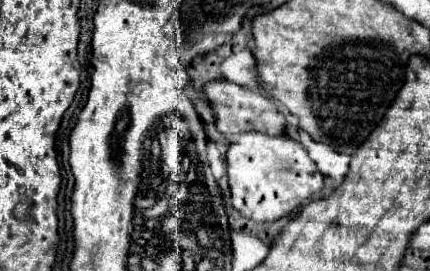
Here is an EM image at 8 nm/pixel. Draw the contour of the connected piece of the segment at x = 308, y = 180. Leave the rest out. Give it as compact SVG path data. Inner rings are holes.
M246 131L228 147L226 165L232 205L242 217L252 221L278 221L324 187L324 175L316 169L308 151L300 141L288 135L272 137L258 131Z

